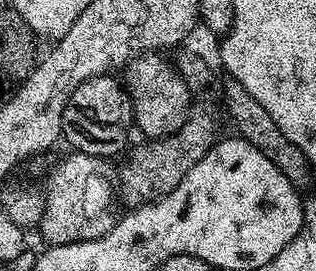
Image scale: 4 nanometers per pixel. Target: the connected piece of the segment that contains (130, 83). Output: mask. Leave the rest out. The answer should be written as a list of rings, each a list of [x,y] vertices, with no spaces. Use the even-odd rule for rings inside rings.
[[[143,54],[135,58],[121,74],[121,81],[131,100],[131,117],[136,131],[154,140],[166,138],[168,134],[176,134],[189,120],[192,113],[192,91],[187,88],[187,81],[180,76],[178,69],[171,66],[159,54]]]

